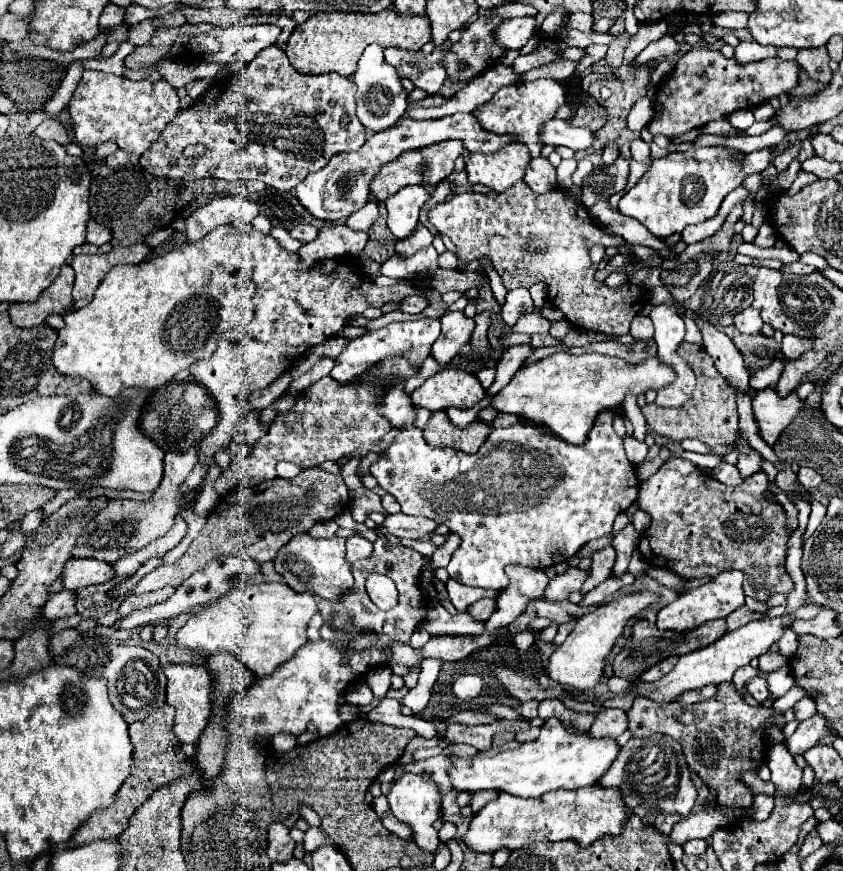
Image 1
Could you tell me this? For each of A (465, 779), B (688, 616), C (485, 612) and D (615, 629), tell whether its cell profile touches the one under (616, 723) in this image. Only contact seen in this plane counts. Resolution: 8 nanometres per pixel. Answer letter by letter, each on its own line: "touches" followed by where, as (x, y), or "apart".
A: touches (600, 737)
B: apart
C: apart
D: apart

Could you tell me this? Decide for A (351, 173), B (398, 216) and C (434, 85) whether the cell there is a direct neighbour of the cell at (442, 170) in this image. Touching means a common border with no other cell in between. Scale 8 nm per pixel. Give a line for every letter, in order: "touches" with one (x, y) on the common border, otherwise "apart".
A: touches (413, 149)
B: touches (407, 186)
C: apart

